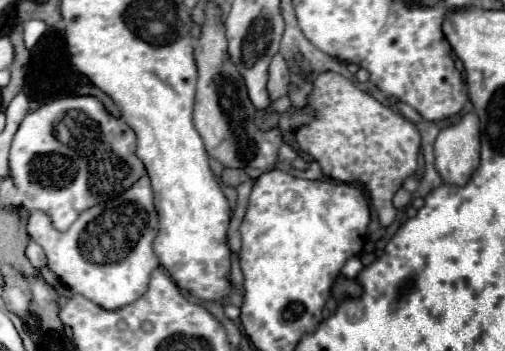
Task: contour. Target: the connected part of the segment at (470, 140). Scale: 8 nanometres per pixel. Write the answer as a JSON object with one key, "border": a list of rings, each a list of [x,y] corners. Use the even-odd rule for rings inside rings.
{"border":[[[475,112],[443,128],[435,140],[435,166],[445,182],[461,186],[479,166],[479,118]]]}

